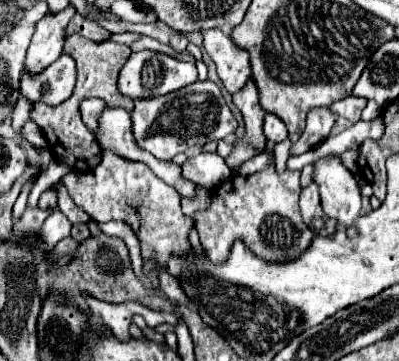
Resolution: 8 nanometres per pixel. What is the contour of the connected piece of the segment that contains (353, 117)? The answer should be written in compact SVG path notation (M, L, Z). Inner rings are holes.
M354 95L344 97L344 99L336 101L334 105L330 105L330 109L332 109L336 115L346 117L346 119L352 121L352 123L356 123L356 121L360 119L360 113L362 113L364 107L366 107L366 99L362 99L362 97L354 97Z

